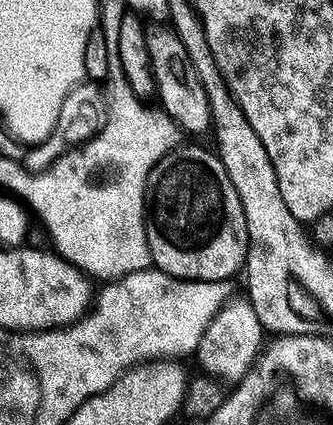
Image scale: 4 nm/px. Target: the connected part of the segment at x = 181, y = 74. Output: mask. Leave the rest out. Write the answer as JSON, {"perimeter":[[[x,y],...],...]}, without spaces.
{"perimeter":[[[156,24],[153,30],[147,31],[148,59],[152,65],[152,79],[156,82],[155,97],[160,97],[159,105],[165,114],[179,123],[192,134],[202,134],[212,126],[209,98],[206,88],[202,88],[202,80],[198,80],[198,72],[194,72],[194,64],[186,56],[186,47],[176,35],[176,31],[164,24]]]}

